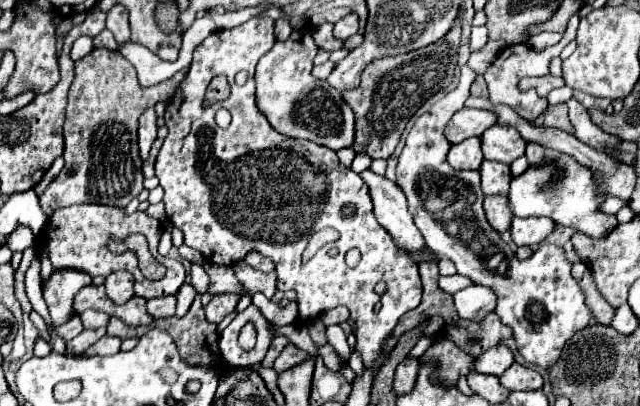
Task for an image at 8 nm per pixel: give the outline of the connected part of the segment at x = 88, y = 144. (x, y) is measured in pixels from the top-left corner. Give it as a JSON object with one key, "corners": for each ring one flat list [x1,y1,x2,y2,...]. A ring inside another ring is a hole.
{"corners":[[93,49,75,61,75,79,69,89,67,117,63,124,65,167,61,175,39,197,45,213,51,207,67,207,71,203,105,203,125,207,143,189,141,159,137,147,137,119,159,101,169,101,177,85,187,75,187,67,171,79,143,87,139,85,135,67,119,55,119,51]]}

